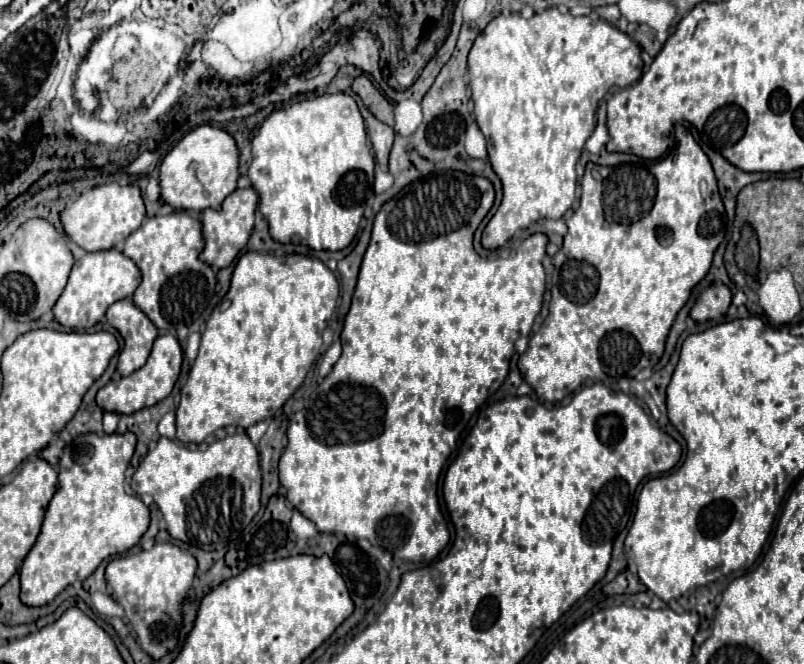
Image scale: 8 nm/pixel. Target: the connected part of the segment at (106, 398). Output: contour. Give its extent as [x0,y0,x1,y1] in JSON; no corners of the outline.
[97,334,183,414]

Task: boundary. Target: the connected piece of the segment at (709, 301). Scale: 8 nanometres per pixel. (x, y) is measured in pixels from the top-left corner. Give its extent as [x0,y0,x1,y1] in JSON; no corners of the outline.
[691,284,731,322]

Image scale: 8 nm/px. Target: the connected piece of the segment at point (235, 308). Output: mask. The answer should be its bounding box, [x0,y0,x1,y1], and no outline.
[177,252,339,444]

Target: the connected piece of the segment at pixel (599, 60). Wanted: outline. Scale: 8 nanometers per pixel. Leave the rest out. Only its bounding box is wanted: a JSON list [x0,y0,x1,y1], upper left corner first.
[469,8,643,250]

